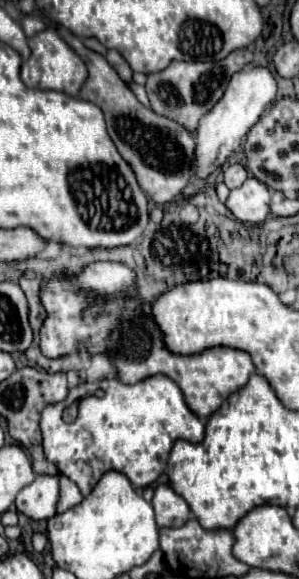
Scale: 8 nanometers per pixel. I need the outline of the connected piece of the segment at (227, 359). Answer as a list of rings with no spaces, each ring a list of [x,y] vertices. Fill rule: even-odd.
[[[91,263],[77,273],[45,279],[41,287],[41,305],[47,313],[41,325],[41,353],[49,359],[85,349],[89,355],[107,353],[115,361],[121,383],[137,383],[151,375],[163,373],[173,379],[193,413],[207,419],[237,389],[241,389],[255,365],[249,353],[231,347],[211,347],[195,355],[175,355],[165,343],[151,313],[129,315],[129,301],[135,301],[137,275],[123,263]],[[101,303],[103,311],[93,323],[83,321],[83,313]],[[105,337],[105,339],[99,339]]]

